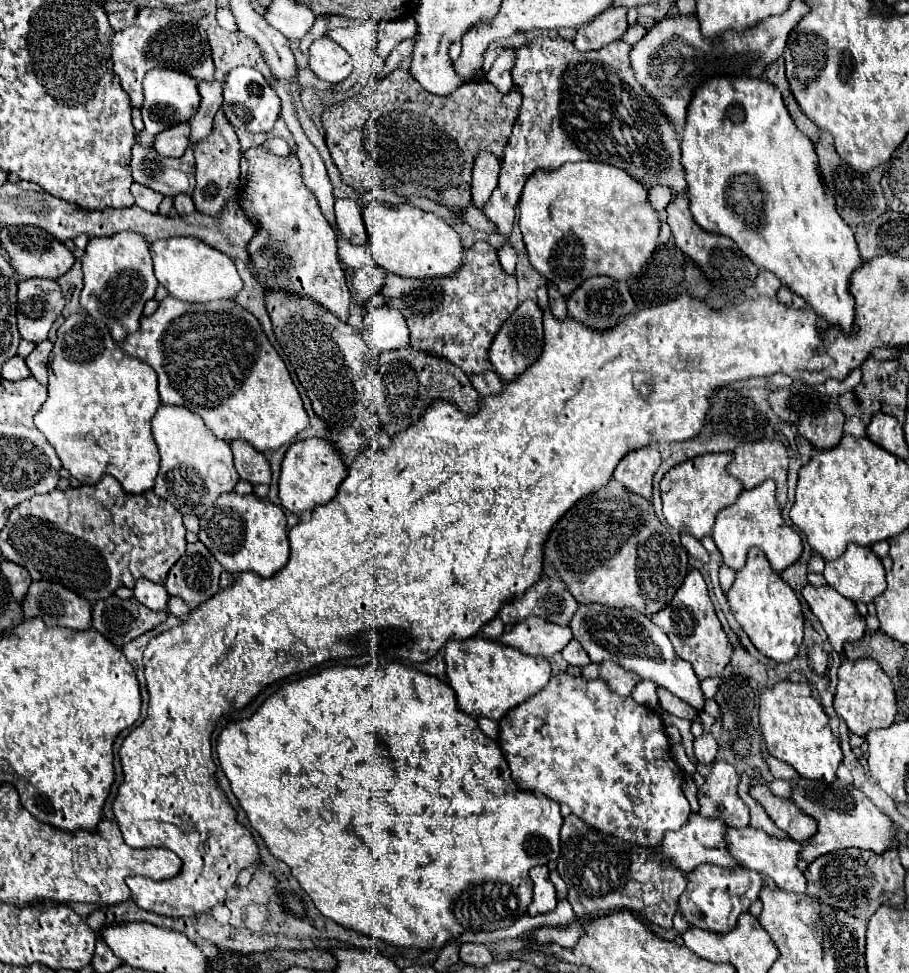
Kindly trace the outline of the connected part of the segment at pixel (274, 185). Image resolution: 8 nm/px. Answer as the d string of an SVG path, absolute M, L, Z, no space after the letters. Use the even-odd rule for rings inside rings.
M261 146L245 150L241 154L239 194L241 194L239 200L241 200L243 212L255 226L255 234L247 244L247 252L249 252L249 262L251 262L257 282L265 290L285 290L289 294L309 298L317 302L319 306L327 308L339 320L347 320L351 292L345 284L345 272L337 256L337 236L333 228L329 226L329 222L325 220L325 216L321 214L315 194L305 186L303 176L301 176L301 162L297 160L297 156L279 158L275 154L267 154Z

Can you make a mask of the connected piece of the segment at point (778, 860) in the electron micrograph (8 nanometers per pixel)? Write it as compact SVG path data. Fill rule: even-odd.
M727 826L725 830L725 842L727 842L727 850L729 854L745 868L755 870L759 874L765 874L767 878L775 880L775 884L785 890L785 892L805 892L807 882L803 878L803 874L797 870L797 854L801 850L801 844L793 842L793 840L779 840L769 836L763 830L755 830L753 826L745 826L745 828L733 828Z

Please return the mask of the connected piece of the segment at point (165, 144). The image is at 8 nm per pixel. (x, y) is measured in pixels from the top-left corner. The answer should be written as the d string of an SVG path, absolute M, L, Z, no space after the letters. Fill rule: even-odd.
M181 122L181 124L175 124L175 128L167 128L159 136L155 136L153 146L159 154L177 158L177 156L183 156L185 148L189 146L189 134L191 134L189 122Z

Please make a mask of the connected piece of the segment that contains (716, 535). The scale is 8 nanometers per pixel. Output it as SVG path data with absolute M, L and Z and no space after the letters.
M765 480L763 484L751 488L751 490L743 490L737 504L731 508L725 508L725 512L719 512L717 516L717 524L713 530L713 540L723 556L723 562L733 568L735 572L739 572L745 566L745 556L749 552L749 548L761 548L765 552L765 556L771 562L771 568L781 574L785 568L789 568L803 552L803 544L801 544L801 536L783 522L781 518L781 510L779 504L775 500L775 482L773 480Z

